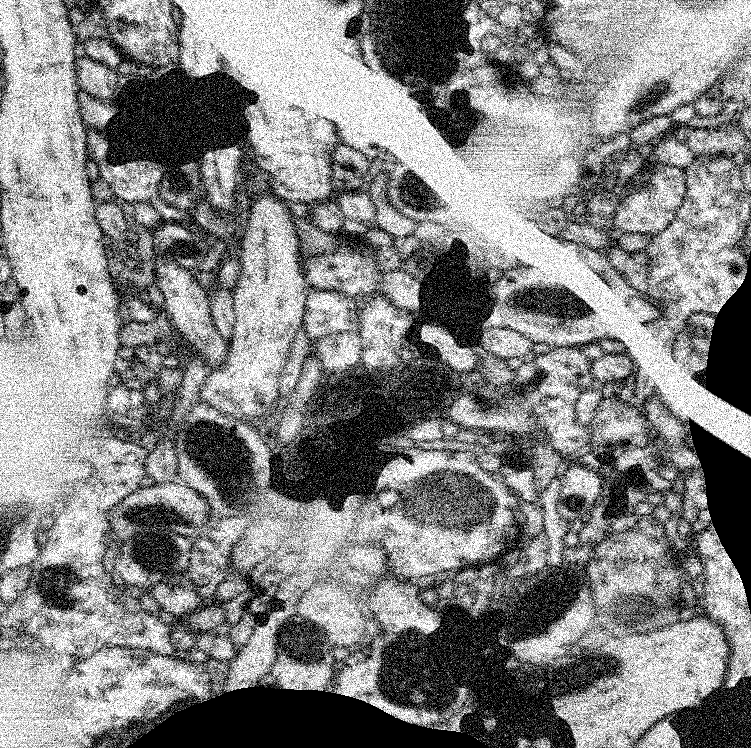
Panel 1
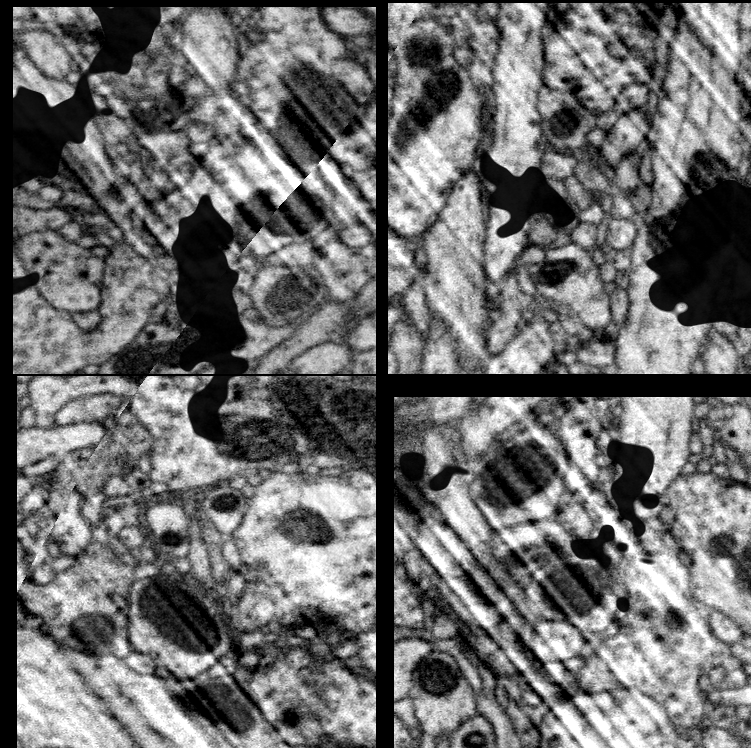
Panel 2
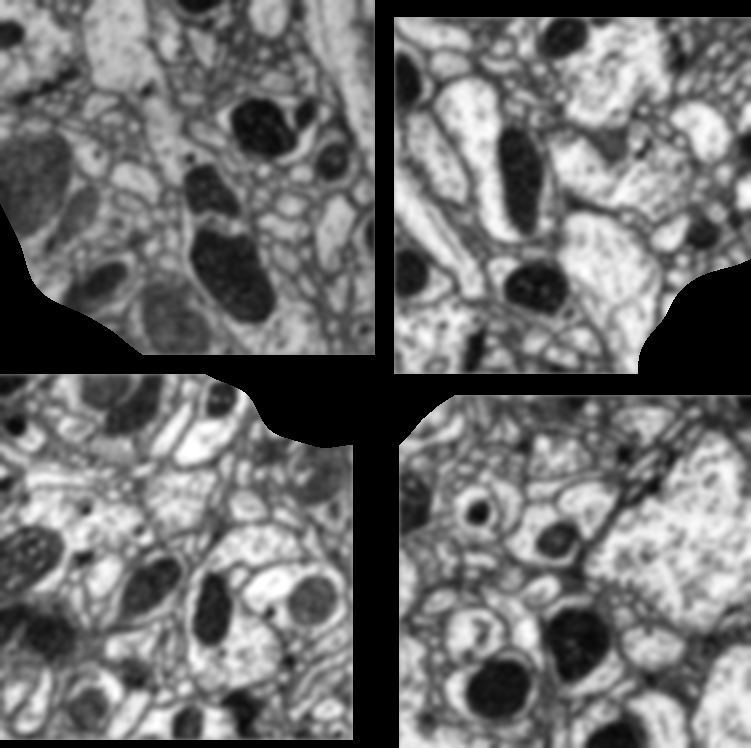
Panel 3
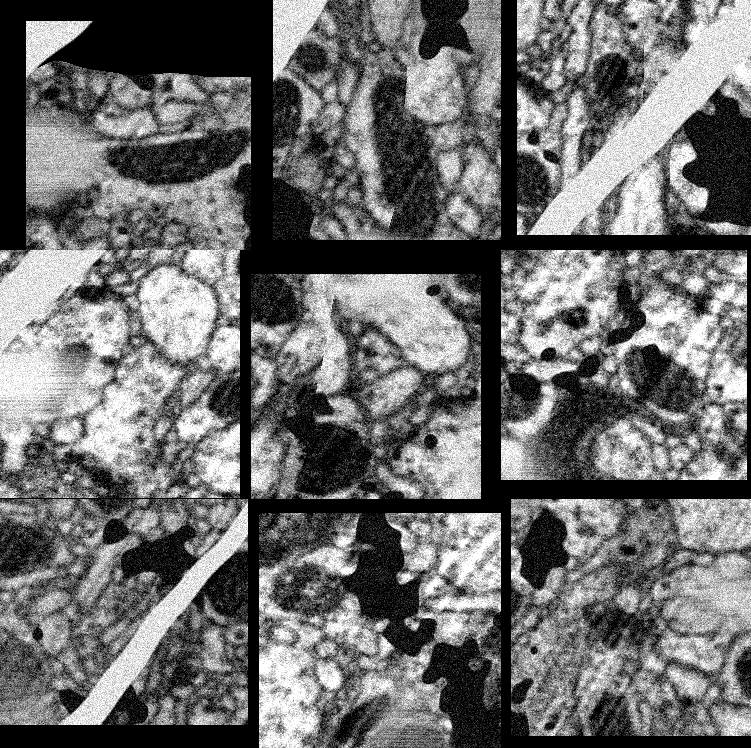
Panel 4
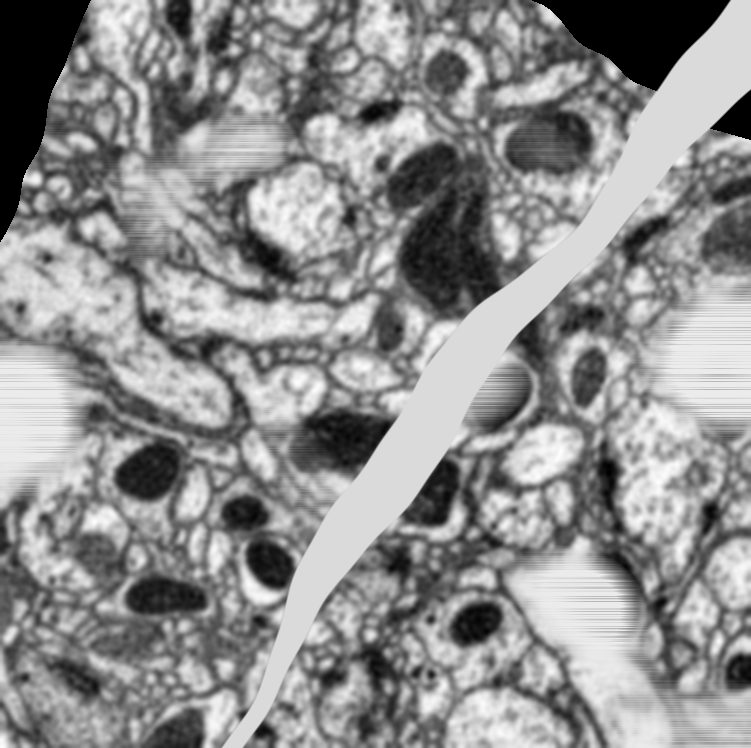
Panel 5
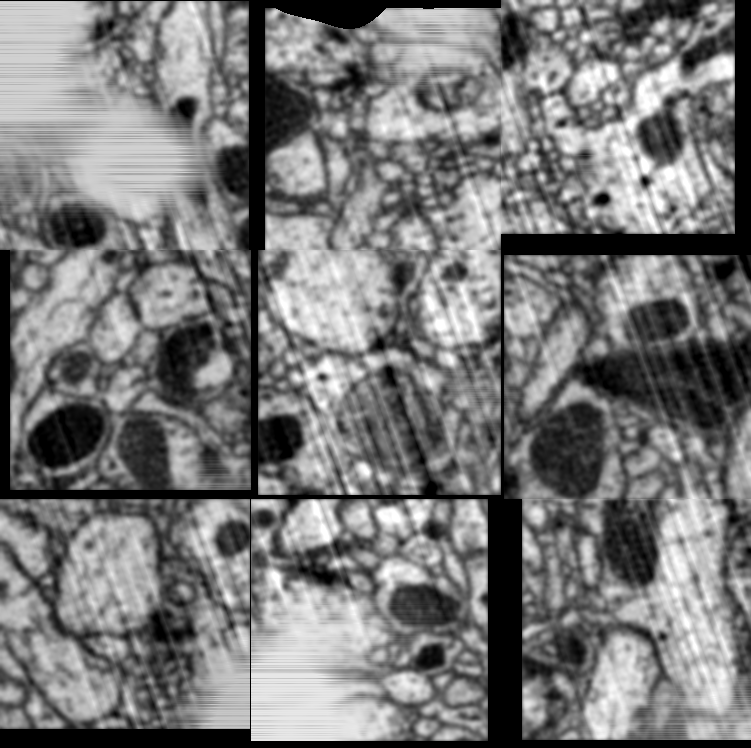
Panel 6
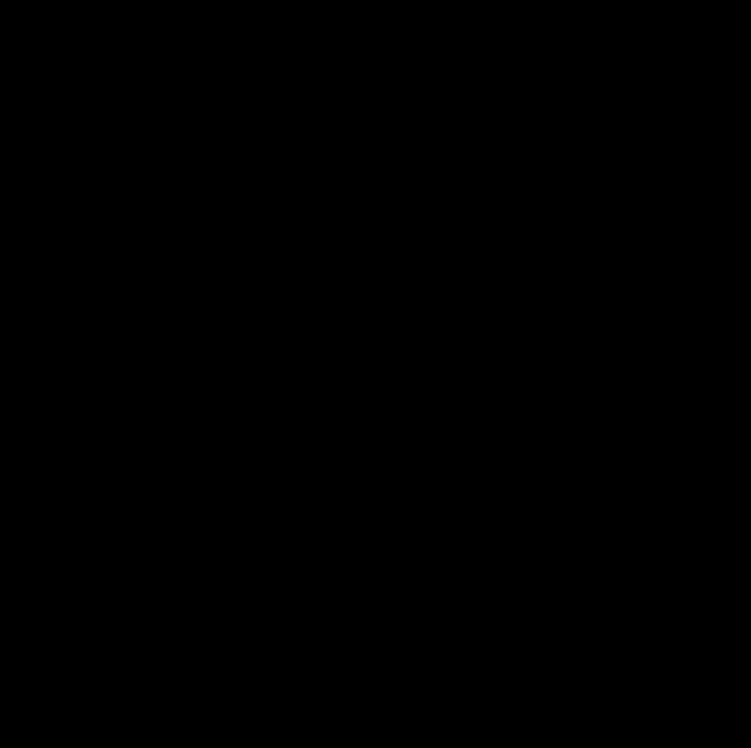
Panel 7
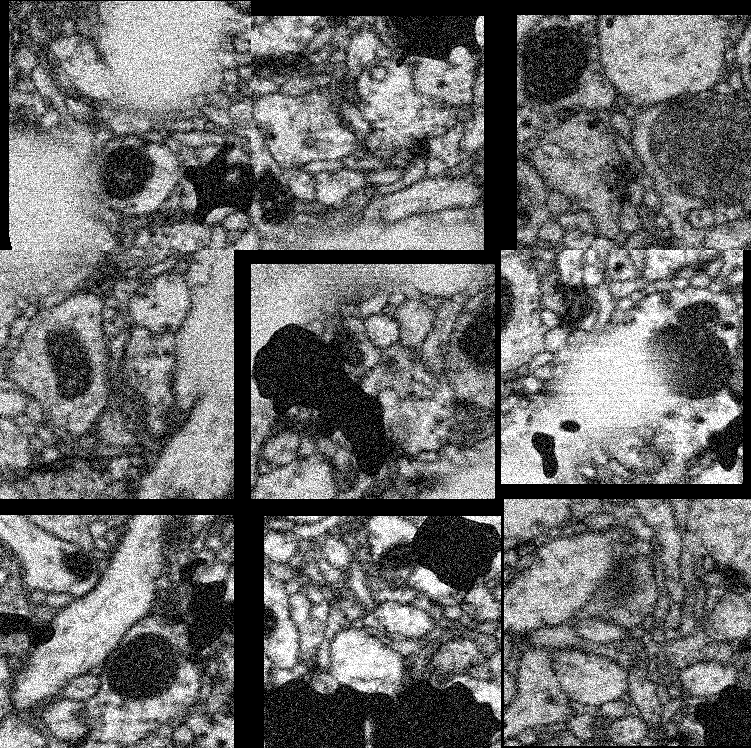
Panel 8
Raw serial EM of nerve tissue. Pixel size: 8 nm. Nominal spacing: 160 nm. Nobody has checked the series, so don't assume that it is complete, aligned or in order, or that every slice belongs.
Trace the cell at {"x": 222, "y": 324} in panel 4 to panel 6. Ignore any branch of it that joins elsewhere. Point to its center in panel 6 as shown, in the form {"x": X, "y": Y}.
{"x": 471, "y": 530}

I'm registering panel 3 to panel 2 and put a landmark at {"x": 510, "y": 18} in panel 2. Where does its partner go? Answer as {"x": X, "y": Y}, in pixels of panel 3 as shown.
{"x": 519, "y": 323}

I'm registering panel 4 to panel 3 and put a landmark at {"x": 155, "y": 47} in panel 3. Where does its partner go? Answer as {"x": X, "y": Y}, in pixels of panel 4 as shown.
{"x": 196, "y": 251}

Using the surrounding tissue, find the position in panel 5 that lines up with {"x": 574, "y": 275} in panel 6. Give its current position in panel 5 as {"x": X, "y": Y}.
{"x": 401, "y": 86}

